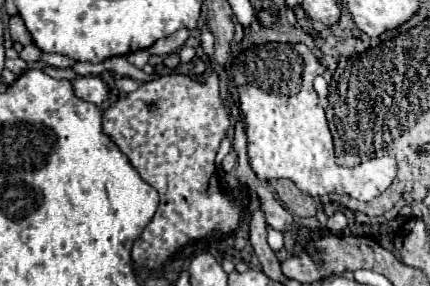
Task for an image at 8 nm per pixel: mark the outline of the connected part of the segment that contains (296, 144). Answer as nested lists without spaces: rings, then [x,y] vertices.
[[[304,43],[256,45],[242,51],[230,65],[236,97],[246,123],[250,167],[258,179],[276,181],[286,177],[310,195],[340,193],[358,201],[372,201],[394,181],[396,159],[368,159],[360,165],[360,171],[334,163],[330,127],[312,87],[314,77],[320,73],[324,73],[324,67]]]

